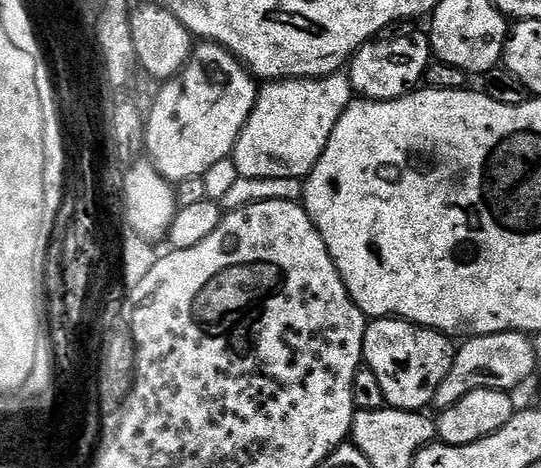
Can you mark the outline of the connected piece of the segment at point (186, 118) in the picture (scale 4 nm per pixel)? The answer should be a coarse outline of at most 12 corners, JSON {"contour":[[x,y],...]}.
{"contour":[[201,40],[144,127],[167,181],[233,156],[258,81]]}

